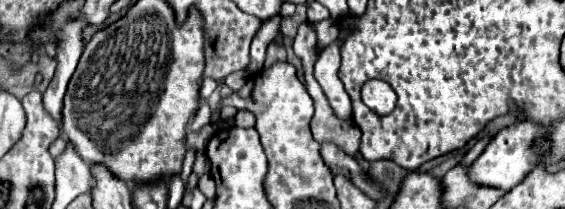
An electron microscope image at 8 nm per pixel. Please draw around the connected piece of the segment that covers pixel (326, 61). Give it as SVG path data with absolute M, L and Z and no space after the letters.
M334 40L330 46L322 50L314 64L314 78L322 86L330 106L334 108L338 118L348 118L352 108L350 108L350 98L338 78L338 68L340 68L340 42Z

